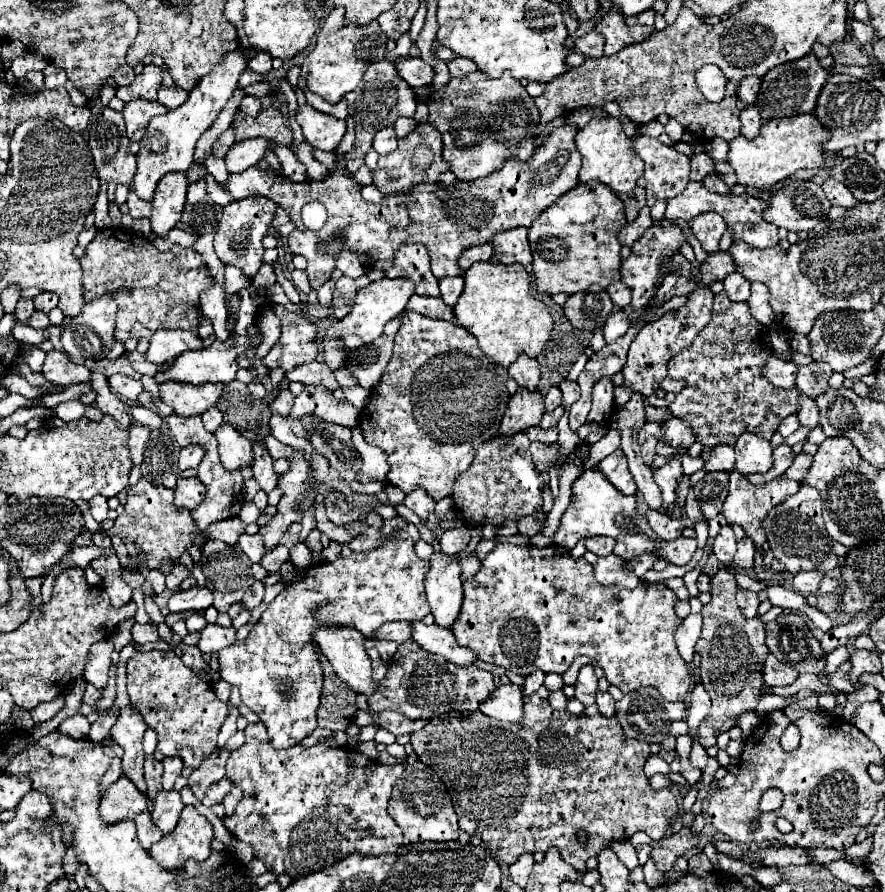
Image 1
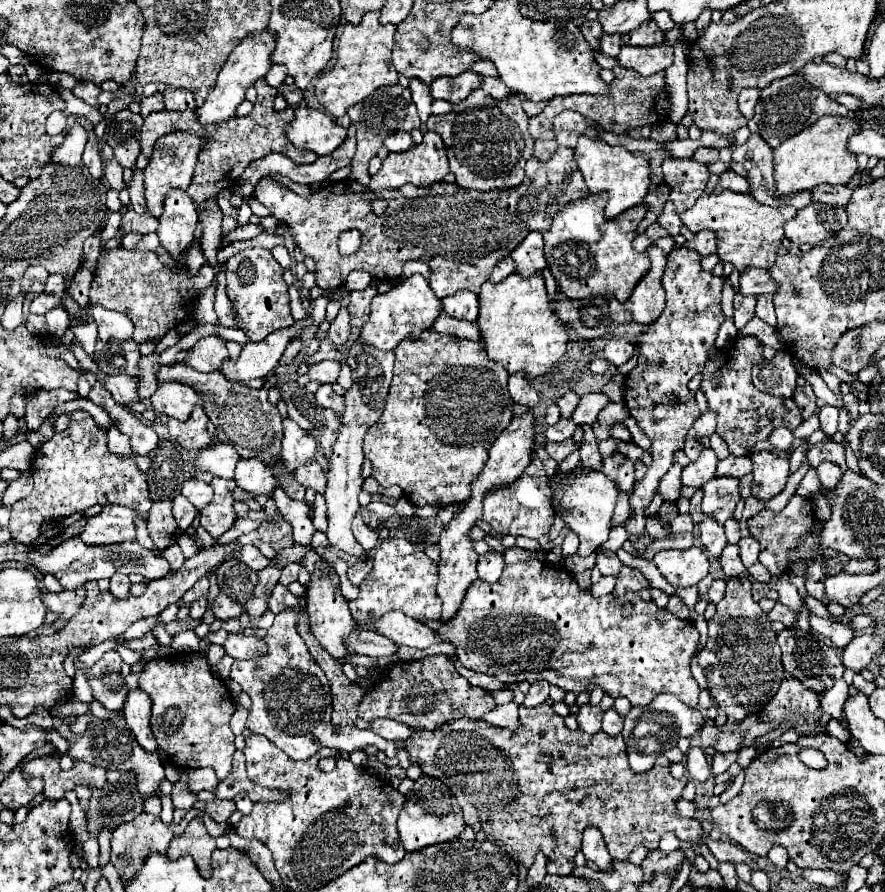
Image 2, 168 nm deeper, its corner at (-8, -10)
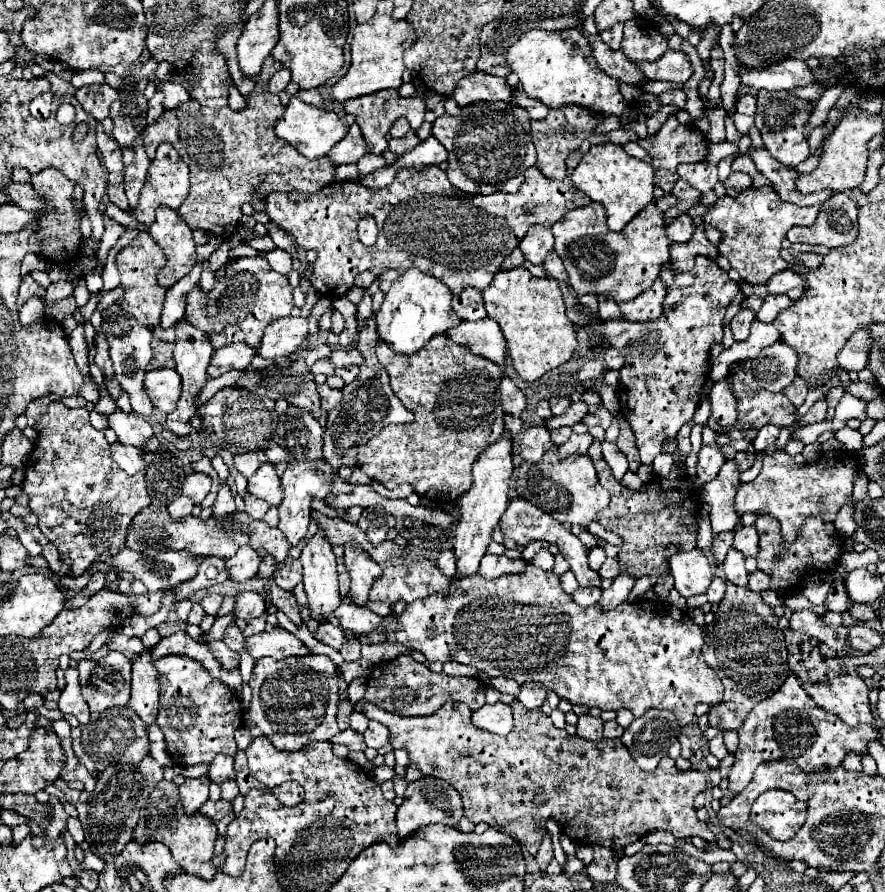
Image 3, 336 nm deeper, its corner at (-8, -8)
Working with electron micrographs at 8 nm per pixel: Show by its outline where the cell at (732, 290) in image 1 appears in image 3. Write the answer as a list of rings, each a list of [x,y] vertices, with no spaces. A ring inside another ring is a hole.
[[[740,309],[740,313],[732,319],[730,329],[736,341],[746,341],[750,333],[750,323],[754,321],[754,313],[750,309]]]

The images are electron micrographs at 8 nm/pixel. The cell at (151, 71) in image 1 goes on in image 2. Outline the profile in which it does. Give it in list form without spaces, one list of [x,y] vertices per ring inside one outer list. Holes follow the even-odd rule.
[[[158,91],[154,95],[150,95],[150,97],[142,97],[138,103],[140,103],[140,115],[142,117],[146,117],[152,111],[162,111],[164,109],[162,93],[158,93]]]

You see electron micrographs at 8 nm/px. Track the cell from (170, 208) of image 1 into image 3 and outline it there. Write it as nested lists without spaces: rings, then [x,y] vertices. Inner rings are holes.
[[[160,207],[156,211],[156,221],[152,227],[148,227],[148,235],[162,247],[166,255],[166,265],[158,271],[158,283],[170,289],[196,265],[192,231],[180,221],[178,211]]]

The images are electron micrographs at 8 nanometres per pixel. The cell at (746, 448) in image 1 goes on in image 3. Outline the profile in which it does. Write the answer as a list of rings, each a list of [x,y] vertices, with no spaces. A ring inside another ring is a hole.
[[[838,449],[822,453],[822,457],[812,465],[796,465],[794,457],[790,457],[786,451],[770,453],[764,457],[764,467],[760,475],[754,481],[738,487],[734,511],[738,515],[756,513],[776,517],[780,521],[784,537],[784,551],[780,551],[776,557],[782,557],[788,551],[788,545],[796,541],[800,525],[806,517],[820,517],[826,523],[834,523],[838,511],[852,497],[854,479],[860,475],[860,467],[854,457],[854,453]]]

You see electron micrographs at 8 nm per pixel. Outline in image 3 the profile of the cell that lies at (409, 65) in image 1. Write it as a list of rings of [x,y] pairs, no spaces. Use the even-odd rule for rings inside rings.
[[[478,71],[464,77],[464,81],[458,83],[452,97],[460,107],[478,103],[478,101],[504,101],[504,103],[516,105],[514,87],[510,87],[504,77],[494,77]]]

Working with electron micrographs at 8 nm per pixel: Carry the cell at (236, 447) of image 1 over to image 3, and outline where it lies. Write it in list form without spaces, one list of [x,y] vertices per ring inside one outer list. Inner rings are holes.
[[[264,463],[258,473],[248,479],[248,493],[264,499],[270,505],[280,505],[282,501],[282,481],[274,469],[274,465]]]

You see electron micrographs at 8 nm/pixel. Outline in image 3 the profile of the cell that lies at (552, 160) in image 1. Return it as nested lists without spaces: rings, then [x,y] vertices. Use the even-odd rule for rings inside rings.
[[[576,151],[570,155],[566,163],[564,181],[552,181],[544,177],[536,167],[526,169],[526,181],[518,193],[492,193],[492,195],[468,195],[460,193],[460,189],[452,187],[446,173],[438,165],[430,165],[424,169],[400,169],[392,181],[392,185],[384,189],[364,189],[358,181],[334,181],[326,185],[318,193],[272,193],[266,201],[268,217],[290,233],[300,249],[314,249],[318,259],[312,263],[310,283],[312,287],[330,299],[338,299],[348,293],[354,285],[354,279],[362,271],[372,271],[374,275],[382,275],[388,269],[396,269],[400,275],[410,267],[420,269],[436,279],[440,279],[448,289],[456,295],[460,289],[472,285],[476,289],[486,289],[496,271],[500,271],[502,261],[518,247],[520,239],[526,235],[530,225],[552,227],[556,221],[564,217],[566,211],[588,205],[588,197],[580,193],[572,185],[572,171],[580,163],[582,153]],[[372,215],[378,223],[378,241],[370,247],[362,245],[356,233],[356,225],[362,217]]]

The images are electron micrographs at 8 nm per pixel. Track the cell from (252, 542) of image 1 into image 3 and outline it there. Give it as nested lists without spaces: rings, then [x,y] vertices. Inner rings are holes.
[[[244,545],[238,549],[238,553],[232,559],[226,561],[228,579],[238,581],[238,583],[248,581],[258,573],[258,565],[260,565],[258,553],[250,545]]]

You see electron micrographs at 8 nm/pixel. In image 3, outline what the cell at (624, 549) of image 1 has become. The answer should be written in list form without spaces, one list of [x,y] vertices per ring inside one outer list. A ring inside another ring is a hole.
[[[700,549],[678,551],[670,557],[670,571],[674,577],[674,587],[682,597],[692,597],[706,593],[712,581],[712,569],[706,555]]]

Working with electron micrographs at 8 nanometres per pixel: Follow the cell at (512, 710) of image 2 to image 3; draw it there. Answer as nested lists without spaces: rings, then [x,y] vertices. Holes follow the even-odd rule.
[[[500,701],[494,705],[484,705],[476,713],[472,713],[472,723],[474,727],[482,731],[490,731],[496,735],[508,735],[514,727],[512,709],[510,705],[504,705]]]

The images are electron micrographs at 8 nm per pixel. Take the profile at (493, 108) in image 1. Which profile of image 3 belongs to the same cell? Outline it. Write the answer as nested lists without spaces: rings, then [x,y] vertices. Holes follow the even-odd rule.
[[[500,101],[472,103],[462,115],[442,115],[432,123],[432,135],[448,151],[446,175],[450,183],[468,195],[490,195],[496,191],[516,193],[524,171],[534,165],[536,151],[530,139],[530,117],[526,109]]]

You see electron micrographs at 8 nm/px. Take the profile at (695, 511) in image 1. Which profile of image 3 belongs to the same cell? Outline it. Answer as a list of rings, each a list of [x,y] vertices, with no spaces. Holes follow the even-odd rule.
[[[732,531],[720,533],[720,535],[714,537],[714,543],[712,543],[712,555],[716,557],[716,561],[724,561],[724,559],[726,559],[728,549],[732,547],[732,539],[734,539],[734,533],[732,533]]]

